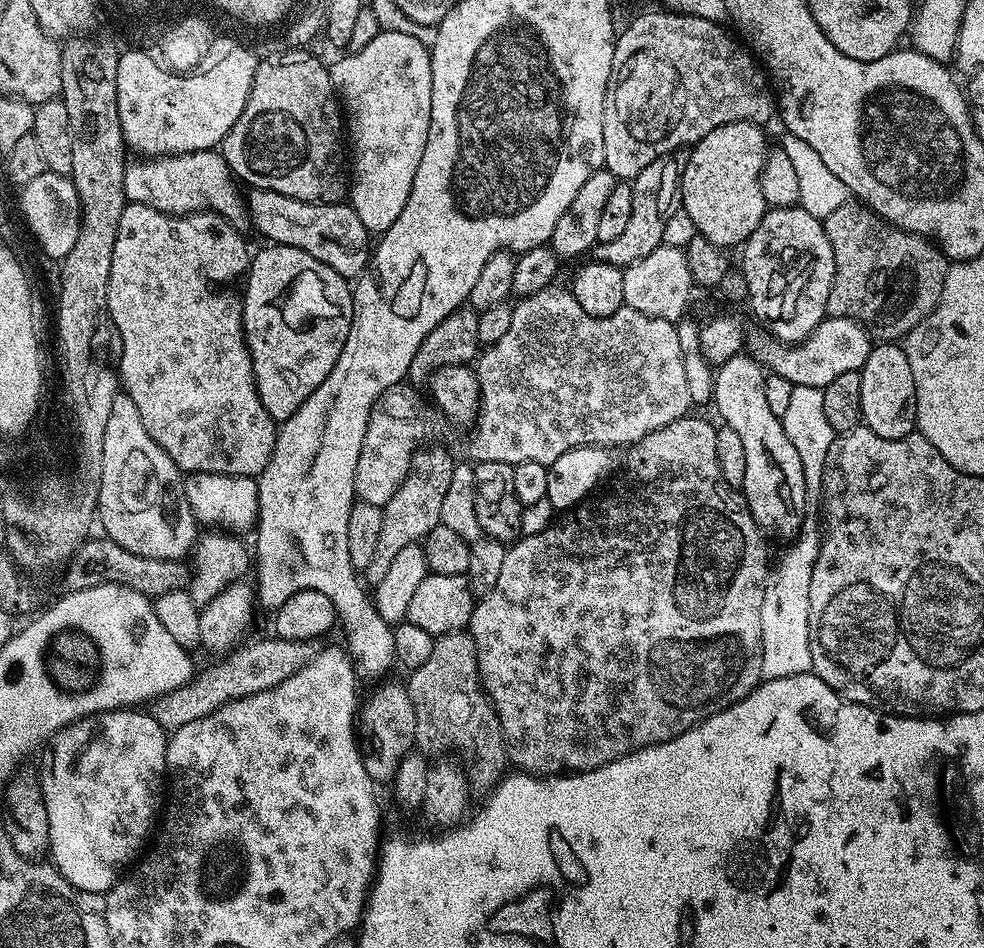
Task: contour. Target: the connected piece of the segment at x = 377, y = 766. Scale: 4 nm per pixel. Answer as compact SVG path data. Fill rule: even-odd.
M380 682L368 697L363 697L358 708L358 743L364 757L366 774L373 782L391 781L395 777L402 758L416 743L416 715L410 702L410 694L403 683Z

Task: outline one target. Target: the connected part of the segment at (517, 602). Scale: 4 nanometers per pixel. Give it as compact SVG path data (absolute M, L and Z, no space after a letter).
M689 414L678 418L674 422L670 422L666 426L662 426L658 430L654 430L650 434L646 434L646 438L642 438L636 445L627 449L628 461L624 464L625 472L621 480L613 479L611 481L613 484L610 485L611 483L609 483L607 485L607 488L609 487L608 492L601 491L599 494L593 495L591 498L583 501L582 506L571 509L570 514L565 515L568 517L565 518L564 524L552 524L549 528L542 529L541 532L532 532L529 536L527 534L521 535L504 553L504 557L502 558L502 574L498 574L498 582L494 582L491 590L483 593L475 601L472 617L466 631L472 637L472 641L476 647L476 661L478 662L478 670L480 671L480 687L483 688L489 700L492 701L492 704L496 708L496 717L500 719L500 725L504 731L504 747L506 749L507 759L511 763L513 760L516 763L515 767L519 771L545 778L553 774L563 773L565 769L571 770L573 773L589 772L595 768L600 768L604 764L614 762L623 756L629 756L631 752L637 752L640 748L645 748L651 744L661 744L678 734L682 734L686 730L690 730L696 724L700 724L706 718L710 718L714 713L719 712L720 709L728 708L734 702L746 698L752 693L753 688L761 683L762 618L760 615L762 614L764 584L768 580L770 571L768 548L764 545L766 536L754 522L754 518L750 514L747 504L744 503L741 493L737 489L731 488L724 481L722 474L718 470L718 454L714 450L716 430L717 425L715 423L711 424L710 421L703 420L700 416Z

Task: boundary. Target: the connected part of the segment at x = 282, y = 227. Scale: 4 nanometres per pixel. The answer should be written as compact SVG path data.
M249 187L246 192L246 212L252 216L252 224L265 236L265 241L276 246L297 248L310 258L318 258L330 270L345 278L364 275L370 263L370 233L362 226L351 203L316 204L314 201L299 201L270 189Z

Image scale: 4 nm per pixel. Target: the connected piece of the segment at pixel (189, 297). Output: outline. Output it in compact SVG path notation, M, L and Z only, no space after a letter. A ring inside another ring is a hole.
M125 203L122 218L118 221L118 238L114 238L114 258L110 262L110 286L108 287L108 311L110 324L116 327L120 335L120 380L124 383L123 391L138 406L138 414L142 414L142 426L166 454L179 466L181 473L209 472L210 474L240 475L259 477L262 470L266 470L266 462L270 462L276 433L277 421L270 418L266 406L258 398L256 379L252 373L252 359L244 341L244 323L242 310L244 309L239 295L231 296L228 292L215 292L212 284L224 284L231 276L243 277L247 273L250 263L250 251L244 245L240 232L235 223L220 216L216 212L201 210L191 212L188 216L171 216L159 212L149 204Z

